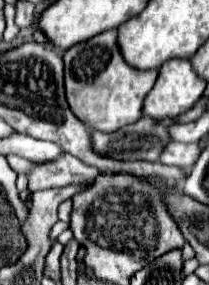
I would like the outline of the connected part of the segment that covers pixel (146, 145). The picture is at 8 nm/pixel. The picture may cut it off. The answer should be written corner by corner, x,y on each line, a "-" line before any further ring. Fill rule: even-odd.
140,118
138,122
112,132
92,132
94,150
102,156
116,160
158,160
162,148
170,142
166,126
152,120

